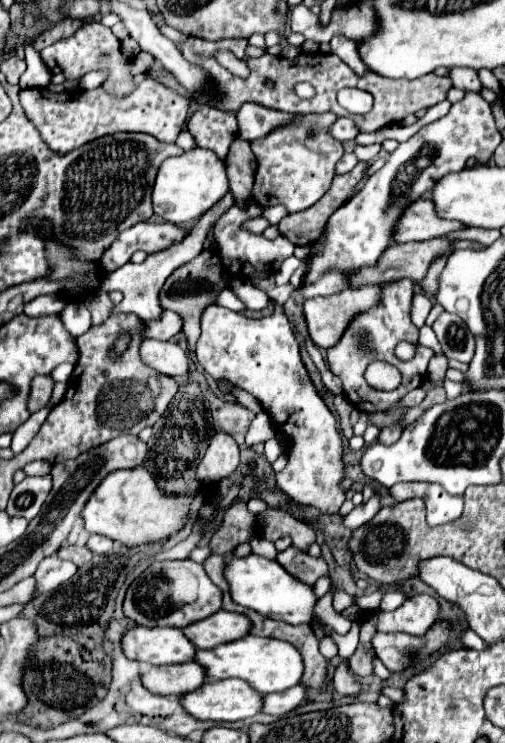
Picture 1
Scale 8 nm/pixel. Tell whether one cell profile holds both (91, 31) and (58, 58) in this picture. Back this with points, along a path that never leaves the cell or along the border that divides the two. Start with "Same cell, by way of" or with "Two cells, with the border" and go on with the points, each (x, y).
Same cell, by way of (80, 49), (61, 56)

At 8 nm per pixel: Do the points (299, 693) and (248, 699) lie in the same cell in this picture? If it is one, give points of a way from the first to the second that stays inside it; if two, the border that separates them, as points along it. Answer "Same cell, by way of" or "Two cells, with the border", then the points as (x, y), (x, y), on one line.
Two cells, with the border (259, 713), (259, 707), (262, 705), (263, 695)

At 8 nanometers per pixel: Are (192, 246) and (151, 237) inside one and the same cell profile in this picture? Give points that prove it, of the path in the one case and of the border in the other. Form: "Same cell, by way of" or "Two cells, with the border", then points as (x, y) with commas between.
Two cells, with the border (148, 255), (166, 251), (168, 248), (173, 247), (174, 244), (182, 243), (182, 240), (185, 240), (186, 236), (189, 235), (190, 226)

